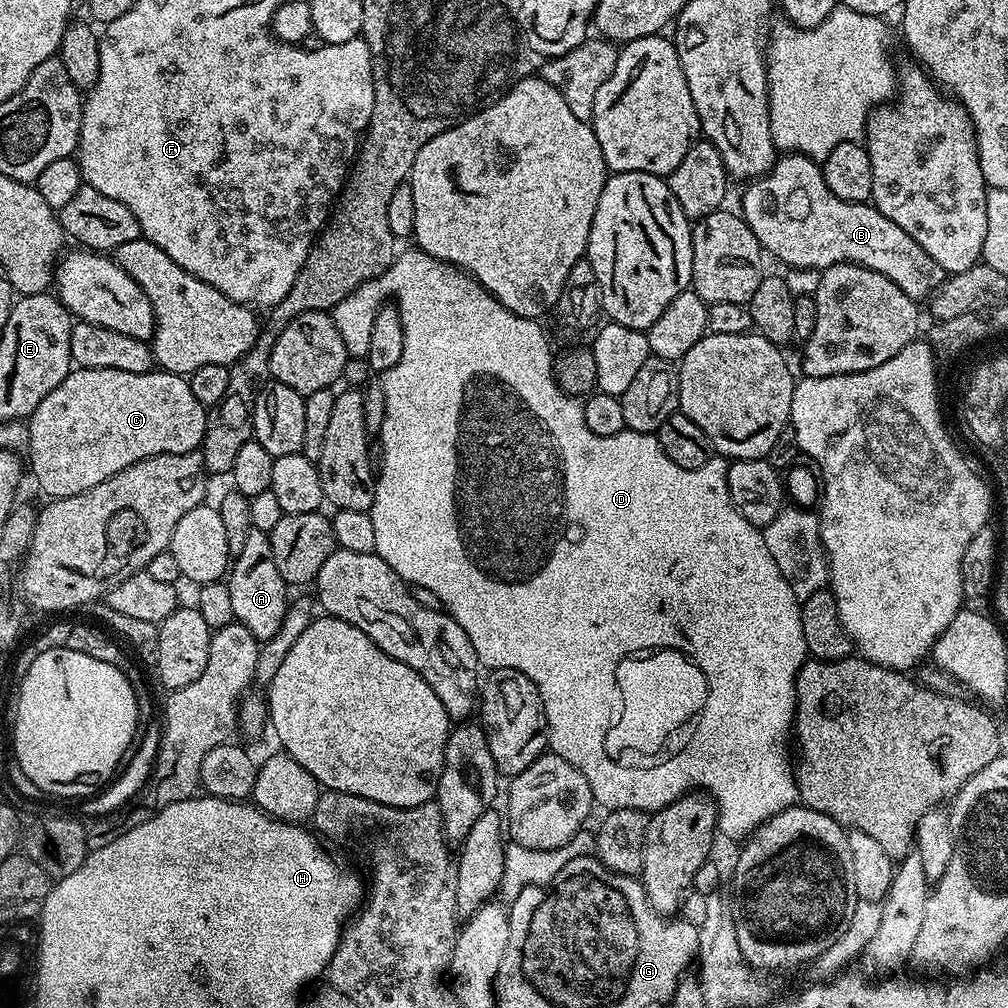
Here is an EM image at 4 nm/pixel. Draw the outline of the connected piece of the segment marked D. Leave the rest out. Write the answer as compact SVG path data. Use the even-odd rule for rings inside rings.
M415 246L409 248L409 252L401 251L383 274L355 288L349 296L342 298L342 302L338 302L330 312L334 326L338 326L338 334L342 334L342 342L346 342L346 350L349 357L352 358L356 358L356 356L360 356L360 358L367 357L368 347L370 346L370 330L374 327L376 311L385 307L391 301L388 300L391 296L396 299L393 300L394 306L400 312L400 321L404 331L402 358L398 358L398 366L394 366L389 372L383 373L382 376L382 380L384 380L384 421L380 424L380 448L384 451L384 461L381 464L379 461L378 464L378 475L374 480L376 493L370 509L374 522L376 555L384 559L407 584L410 586L413 584L426 586L427 590L430 590L431 593L436 594L441 599L441 609L452 616L469 636L479 663L485 669L509 668L510 670L518 670L534 682L534 686L540 692L545 718L548 720L547 747L550 749L551 755L566 758L566 762L570 762L570 766L574 766L574 770L578 770L582 774L582 778L586 778L586 782L590 782L593 801L599 807L601 804L604 810L633 808L651 814L670 806L670 802L682 798L687 792L703 790L716 802L719 831L723 835L725 832L732 840L743 841L752 835L754 829L760 824L765 824L774 814L793 807L797 803L796 774L793 761L791 759L788 761L788 740L790 744L790 733L793 731L796 719L796 675L810 655L806 641L803 638L802 618L800 617L801 601L797 600L794 590L790 590L790 582L786 582L786 578L782 578L782 570L778 570L774 558L770 558L770 550L766 550L763 531L757 525L751 524L736 509L730 498L730 490L728 489L729 461L724 458L713 458L697 468L683 468L678 466L678 462L670 462L670 458L666 458L666 450L662 450L659 435L651 432L630 432L627 430L613 436L594 434L590 430L590 426L586 426L583 403L577 397L569 396L568 393L563 392L558 386L556 376L552 373L554 348L548 345L548 336L539 328L539 323L530 318L515 316L513 312L506 310L506 306L502 306L502 302L494 299L473 276L469 276L468 273L463 272L456 265L448 264L444 260L436 260L430 254L421 252Z

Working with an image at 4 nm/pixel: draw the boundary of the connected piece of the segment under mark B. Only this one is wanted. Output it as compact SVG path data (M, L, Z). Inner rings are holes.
M784 154L777 159L769 172L751 181L744 192L744 221L754 230L754 238L758 238L761 248L769 257L777 256L788 268L802 268L805 270L823 270L838 263L852 263L868 267L885 275L917 302L927 301L943 285L946 273L902 226L894 226L890 218L886 218L871 203L855 204L846 202L834 194L826 186L824 169L817 161L799 154Z

